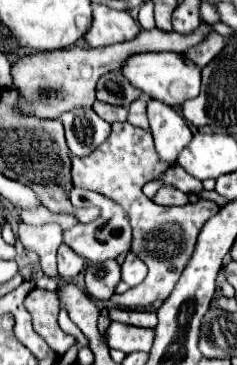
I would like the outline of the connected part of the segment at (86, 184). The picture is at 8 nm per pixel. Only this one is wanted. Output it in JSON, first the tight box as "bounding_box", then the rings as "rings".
{"bounding_box":[72,123,220,309],"rings":[[[114,123],[112,133],[108,141],[104,141],[92,155],[86,155],[84,159],[72,157],[72,183],[74,187],[96,191],[128,213],[130,227],[132,227],[132,253],[136,253],[148,267],[148,277],[122,294],[114,294],[110,301],[118,307],[126,309],[138,309],[148,307],[156,299],[166,299],[170,291],[174,289],[180,273],[184,271],[200,229],[204,223],[220,211],[220,207],[212,201],[200,199],[194,205],[182,205],[182,207],[162,207],[156,205],[152,199],[148,199],[142,193],[142,185],[156,179],[162,171],[166,171],[168,165],[162,163],[156,155],[152,133],[144,131],[140,127],[134,127],[130,123]]]}

